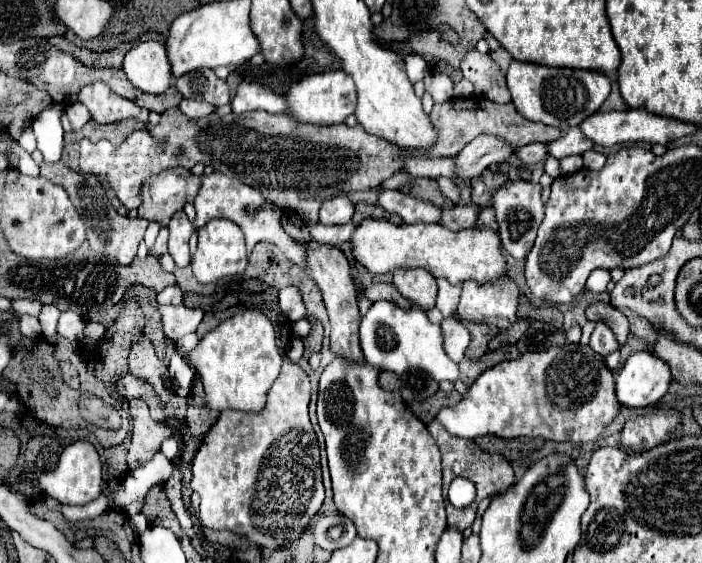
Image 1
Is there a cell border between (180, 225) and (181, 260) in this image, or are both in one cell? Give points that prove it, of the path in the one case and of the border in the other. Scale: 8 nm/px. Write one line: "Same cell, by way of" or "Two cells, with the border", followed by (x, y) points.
Same cell, by way of (178, 243)

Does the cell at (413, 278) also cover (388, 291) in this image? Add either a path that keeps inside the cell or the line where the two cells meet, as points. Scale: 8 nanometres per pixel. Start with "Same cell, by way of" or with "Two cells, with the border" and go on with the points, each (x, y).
Two cells, with the border (392, 282), (399, 290), (400, 296), (408, 299), (415, 307)

